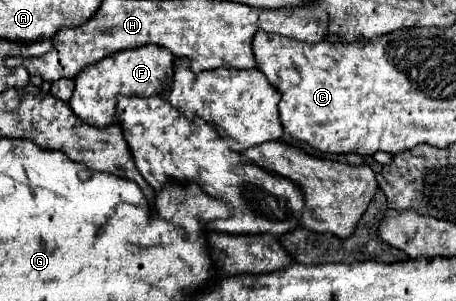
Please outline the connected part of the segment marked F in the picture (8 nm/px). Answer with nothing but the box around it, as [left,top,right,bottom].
[70,46,174,126]

